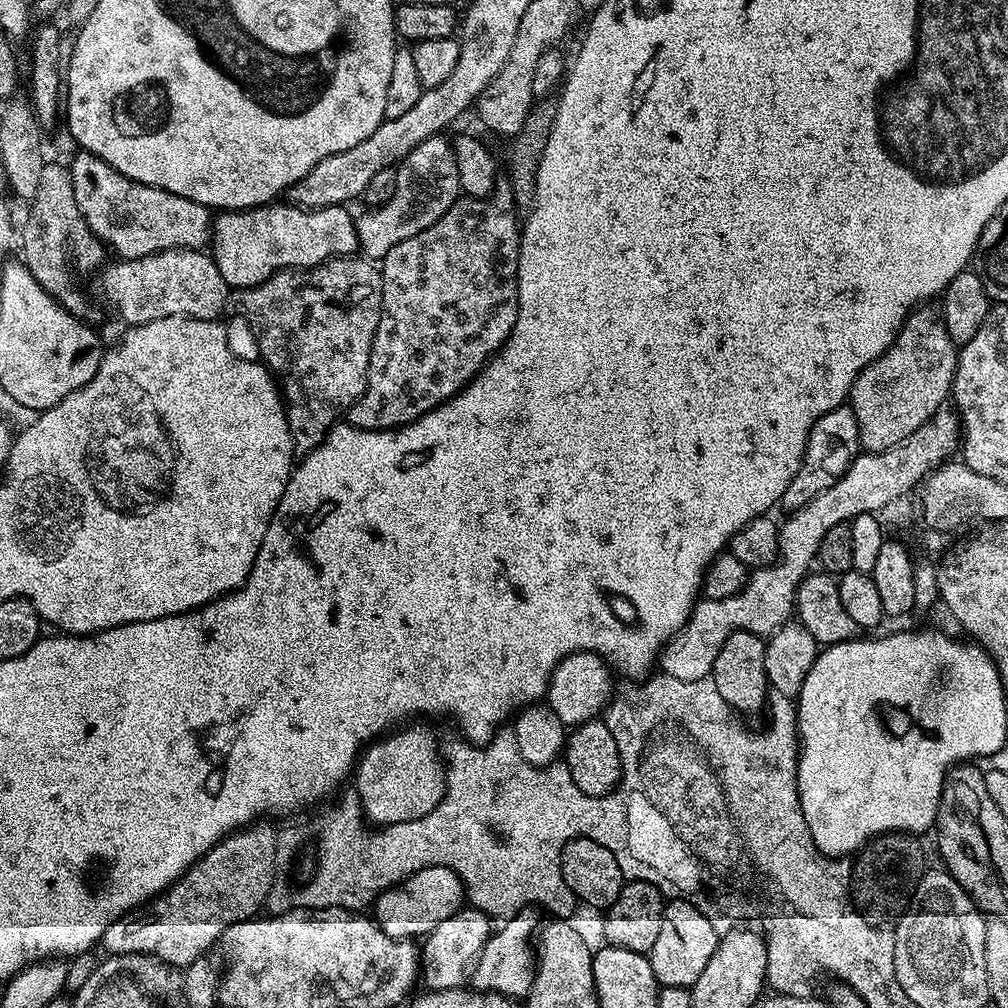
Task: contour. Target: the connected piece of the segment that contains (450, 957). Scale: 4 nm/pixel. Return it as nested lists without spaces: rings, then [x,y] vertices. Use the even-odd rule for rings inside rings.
[[[471,906],[461,907],[460,911],[450,914],[450,918],[446,918],[446,922],[438,922],[438,926],[434,926],[432,933],[423,937],[422,940],[422,984],[425,984],[424,988],[441,992],[451,988],[465,987],[471,981],[474,970],[478,966],[478,958],[493,931],[494,924],[490,917]]]

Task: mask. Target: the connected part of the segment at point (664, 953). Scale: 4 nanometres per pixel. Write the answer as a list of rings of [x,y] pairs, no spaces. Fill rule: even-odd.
[[[672,898],[676,900],[668,900],[665,903],[662,914],[660,915],[660,925],[658,926],[658,938],[654,938],[654,946],[652,951],[647,953],[650,966],[654,970],[654,978],[657,985],[660,986],[682,986],[691,989],[694,982],[698,982],[698,974],[702,974],[702,970],[706,970],[706,962],[710,962],[710,958],[716,949],[716,941],[718,939],[718,931],[711,924],[713,921],[707,915],[704,915],[696,908],[695,903],[688,898]]]

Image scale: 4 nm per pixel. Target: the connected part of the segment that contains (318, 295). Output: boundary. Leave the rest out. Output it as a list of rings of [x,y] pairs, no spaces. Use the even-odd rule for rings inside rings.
[[[353,254],[327,260],[325,264],[319,264],[313,268],[290,268],[283,272],[276,272],[258,286],[241,288],[229,295],[227,307],[240,312],[241,318],[248,323],[248,328],[252,331],[253,338],[256,339],[256,348],[260,351],[261,356],[259,356],[259,359],[263,361],[269,372],[278,377],[278,384],[282,389],[283,399],[286,401],[288,425],[292,435],[292,447],[297,453],[307,454],[313,452],[318,445],[323,444],[324,435],[329,432],[333,424],[337,423],[347,413],[348,407],[354,402],[358,402],[358,398],[366,390],[368,385],[368,367],[370,366],[370,350],[374,342],[374,334],[378,330],[378,322],[380,317],[384,315],[384,307],[380,297],[381,290],[382,278],[380,277],[379,267],[374,265],[373,261]]]

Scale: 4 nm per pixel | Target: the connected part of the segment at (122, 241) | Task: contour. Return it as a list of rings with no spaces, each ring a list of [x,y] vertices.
[[[80,150],[75,154],[67,167],[73,178],[78,209],[93,234],[111,251],[113,248],[120,260],[137,260],[175,248],[200,250],[209,243],[214,216],[206,206],[134,182],[89,152]]]

